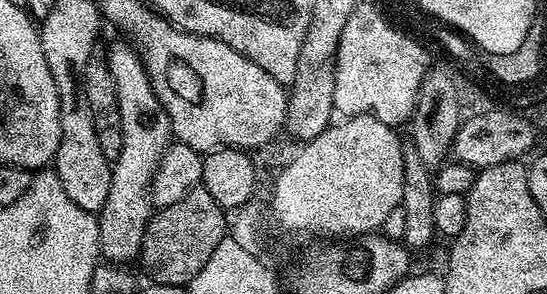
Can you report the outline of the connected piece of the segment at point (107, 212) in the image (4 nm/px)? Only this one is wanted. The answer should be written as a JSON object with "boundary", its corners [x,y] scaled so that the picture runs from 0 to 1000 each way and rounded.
{"boundary":[[[218,133],[194,177],[197,238],[212,276],[219,354],[223,514],[205,561],[201,663],[179,728],[183,857],[199,891],[241,895],[256,867],[271,748],[282,721],[278,616],[293,578],[293,544],[316,476],[314,422],[263,238],[256,190],[232,136]]]}

